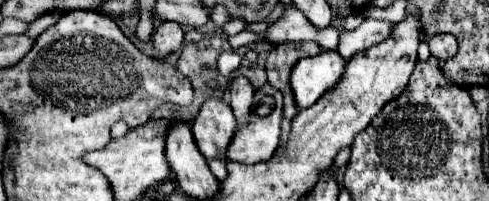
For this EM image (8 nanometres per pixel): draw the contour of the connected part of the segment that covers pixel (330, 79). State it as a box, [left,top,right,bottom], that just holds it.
[289,50,345,110]

